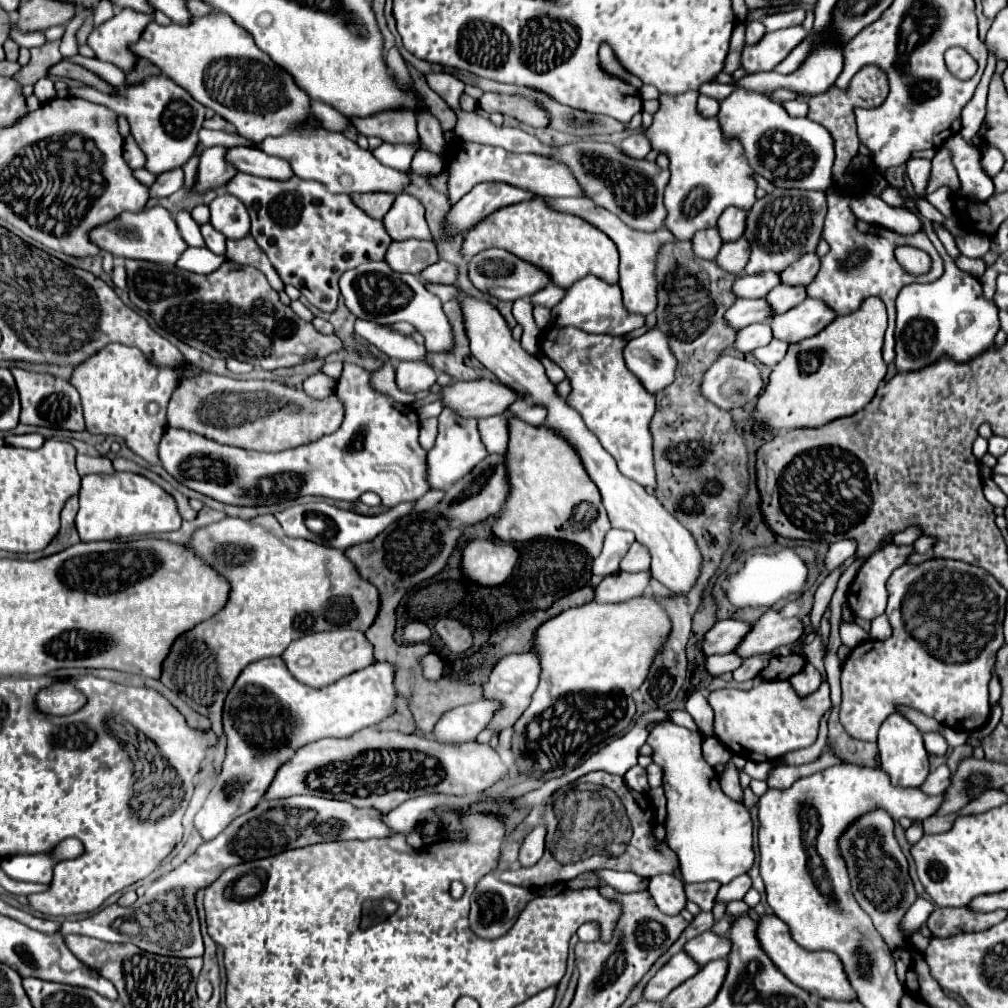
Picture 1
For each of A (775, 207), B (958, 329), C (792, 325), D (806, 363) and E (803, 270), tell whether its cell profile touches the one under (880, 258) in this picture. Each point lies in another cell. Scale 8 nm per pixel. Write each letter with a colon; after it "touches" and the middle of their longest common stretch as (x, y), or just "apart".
A: touches (826, 213)
B: touches (913, 283)
C: touches (825, 302)
D: touches (886, 326)
E: touches (816, 274)

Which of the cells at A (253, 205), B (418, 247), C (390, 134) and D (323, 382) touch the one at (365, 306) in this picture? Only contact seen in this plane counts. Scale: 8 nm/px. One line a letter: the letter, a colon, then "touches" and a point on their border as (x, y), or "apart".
A: touches (351, 269)
B: touches (400, 271)
C: apart
D: apart

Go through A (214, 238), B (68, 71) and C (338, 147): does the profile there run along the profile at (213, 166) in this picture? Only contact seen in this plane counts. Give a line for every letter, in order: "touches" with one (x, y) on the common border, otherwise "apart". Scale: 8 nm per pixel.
A: apart
B: apart
C: touches (216, 145)

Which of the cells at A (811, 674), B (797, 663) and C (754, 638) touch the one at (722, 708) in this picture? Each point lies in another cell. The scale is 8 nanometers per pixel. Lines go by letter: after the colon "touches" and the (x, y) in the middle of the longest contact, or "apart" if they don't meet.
A: touches (798, 694)
B: touches (773, 679)
C: apart

